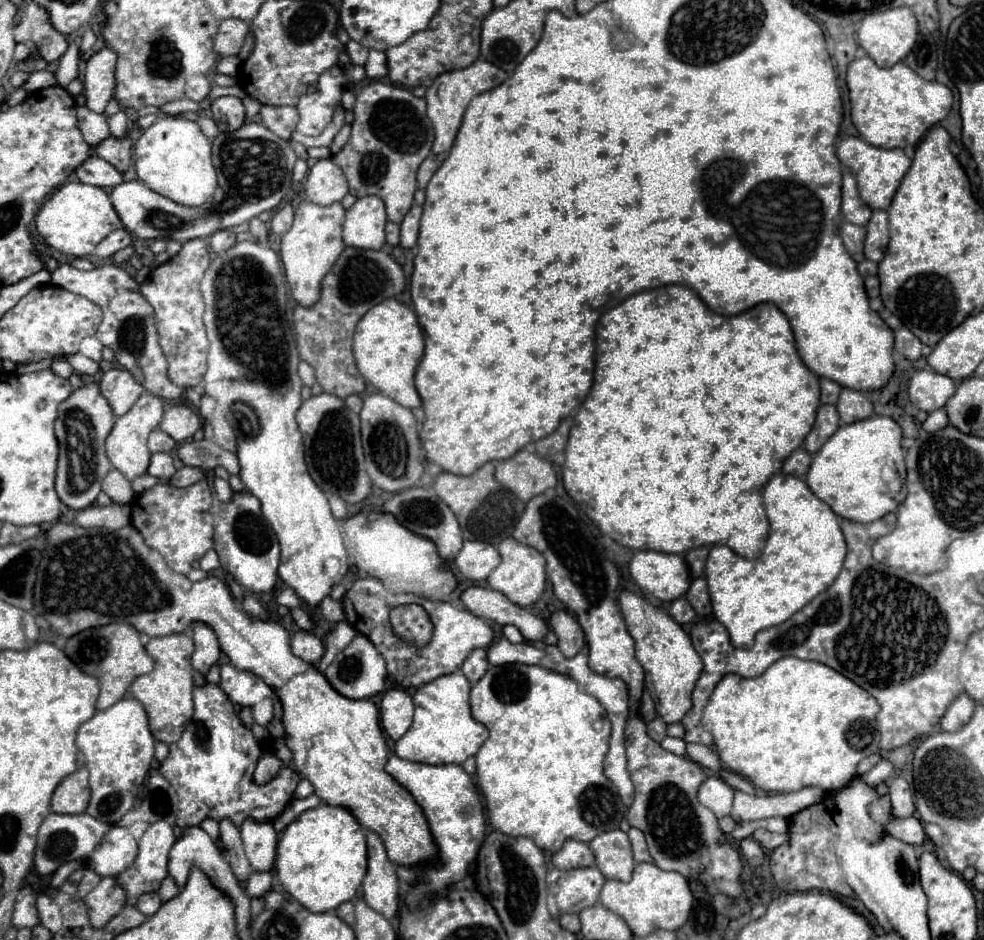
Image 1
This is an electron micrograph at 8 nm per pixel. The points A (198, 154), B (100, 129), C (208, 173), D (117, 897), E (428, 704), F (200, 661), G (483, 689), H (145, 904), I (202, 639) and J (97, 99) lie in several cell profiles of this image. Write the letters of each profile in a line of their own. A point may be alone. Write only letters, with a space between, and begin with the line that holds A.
A C
B
D
E
F I
G
H
J

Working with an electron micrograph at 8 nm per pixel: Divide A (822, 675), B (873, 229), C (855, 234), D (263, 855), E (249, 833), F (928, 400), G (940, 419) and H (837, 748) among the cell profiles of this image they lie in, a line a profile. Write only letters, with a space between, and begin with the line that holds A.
A H
B
C
D E
F
G

